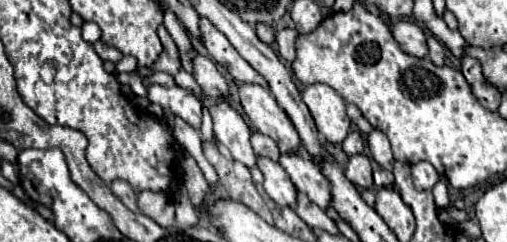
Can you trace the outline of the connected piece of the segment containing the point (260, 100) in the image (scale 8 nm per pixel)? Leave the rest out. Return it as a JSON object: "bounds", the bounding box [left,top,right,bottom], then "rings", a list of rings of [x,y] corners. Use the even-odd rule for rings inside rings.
{"bounds":[239,84,299,152],"rings":[[[239,84],[239,100],[255,130],[271,136],[281,152],[295,152],[299,146],[297,132],[267,88],[259,84]]]}

